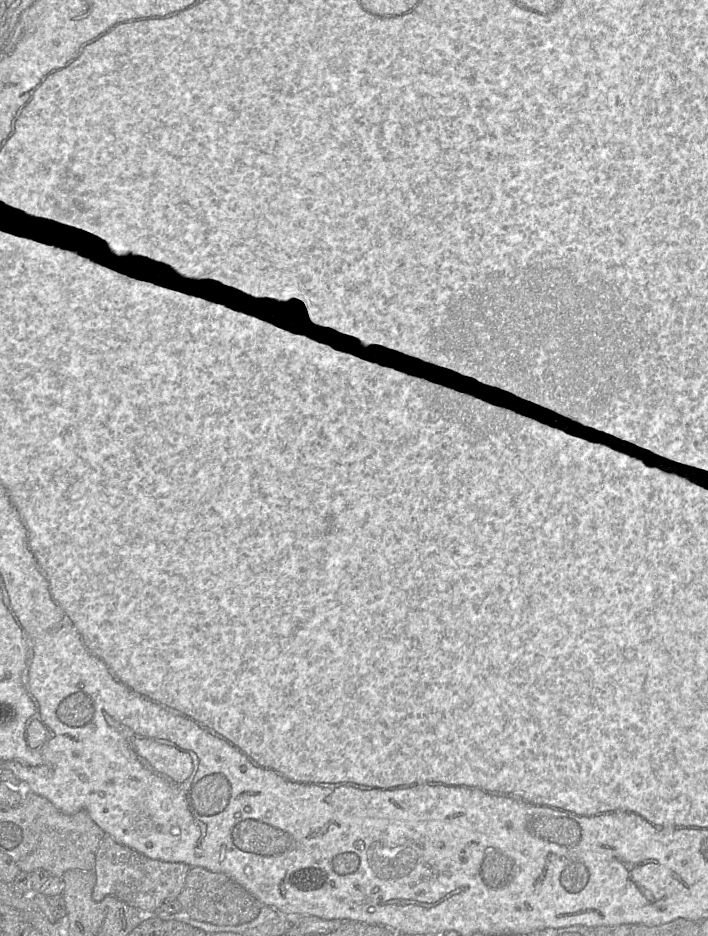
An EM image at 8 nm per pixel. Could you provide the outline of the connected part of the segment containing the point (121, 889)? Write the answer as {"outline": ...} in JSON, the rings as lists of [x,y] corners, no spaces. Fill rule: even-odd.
{"outline":[[[104,836],[96,853],[94,873],[96,876],[92,899],[100,902],[107,896],[113,896],[120,901],[136,908],[142,914],[154,914],[159,907],[172,900],[177,900],[181,893],[190,867],[184,863],[171,863],[148,858],[143,854],[114,841],[110,836]]]}

